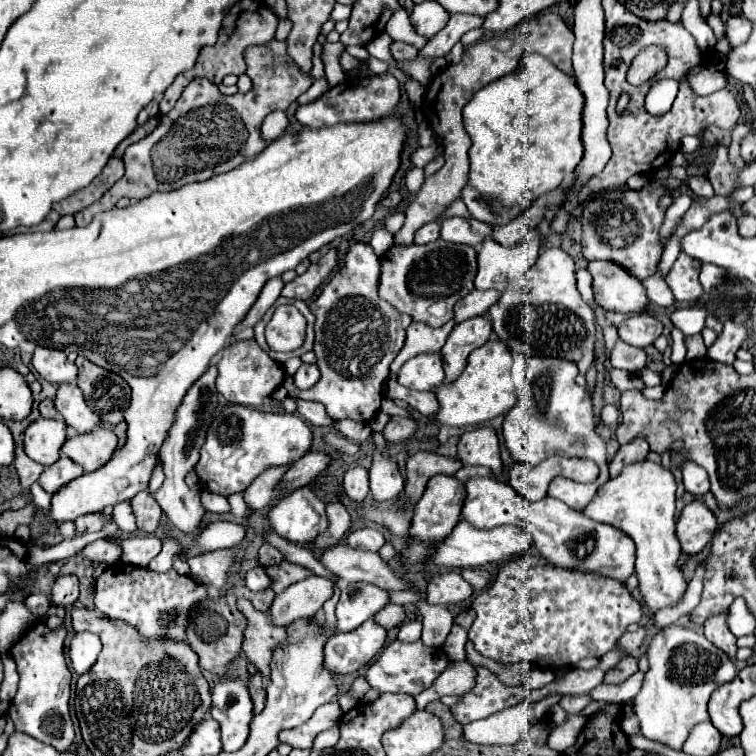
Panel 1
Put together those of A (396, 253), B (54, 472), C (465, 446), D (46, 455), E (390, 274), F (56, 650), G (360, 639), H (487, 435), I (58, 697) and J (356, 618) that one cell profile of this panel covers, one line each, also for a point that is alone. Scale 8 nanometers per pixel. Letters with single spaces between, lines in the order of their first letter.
A E
B
C H
D
F I
G
J

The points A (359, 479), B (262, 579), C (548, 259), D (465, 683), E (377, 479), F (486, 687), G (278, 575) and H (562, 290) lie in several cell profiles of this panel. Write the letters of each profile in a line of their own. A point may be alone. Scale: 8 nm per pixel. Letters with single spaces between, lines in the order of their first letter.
A
B
C H
D
E
F
G

